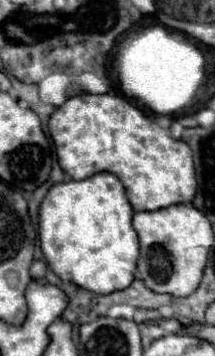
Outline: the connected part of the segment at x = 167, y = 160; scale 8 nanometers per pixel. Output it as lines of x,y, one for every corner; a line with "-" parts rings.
81,93
65,101
65,105
57,107
57,111
49,119
49,133
57,147
57,157
61,169
75,181
91,177
93,173
109,171
121,179
121,183
129,189
127,197
135,211
157,211
177,203
189,203
197,191
193,153
185,141
177,141
171,137
169,129
159,127
151,121
141,109
133,107
121,95
91,95

